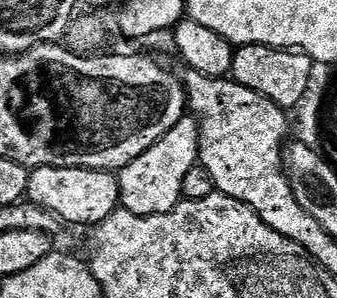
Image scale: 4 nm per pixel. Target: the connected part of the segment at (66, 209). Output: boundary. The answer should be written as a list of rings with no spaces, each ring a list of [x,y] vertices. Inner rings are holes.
[[[36,167],[29,172],[25,198],[31,203],[40,205],[52,212],[63,224],[75,223],[78,227],[93,229],[102,223],[114,211],[119,210],[118,177],[115,172],[100,169],[84,169],[83,167]]]

